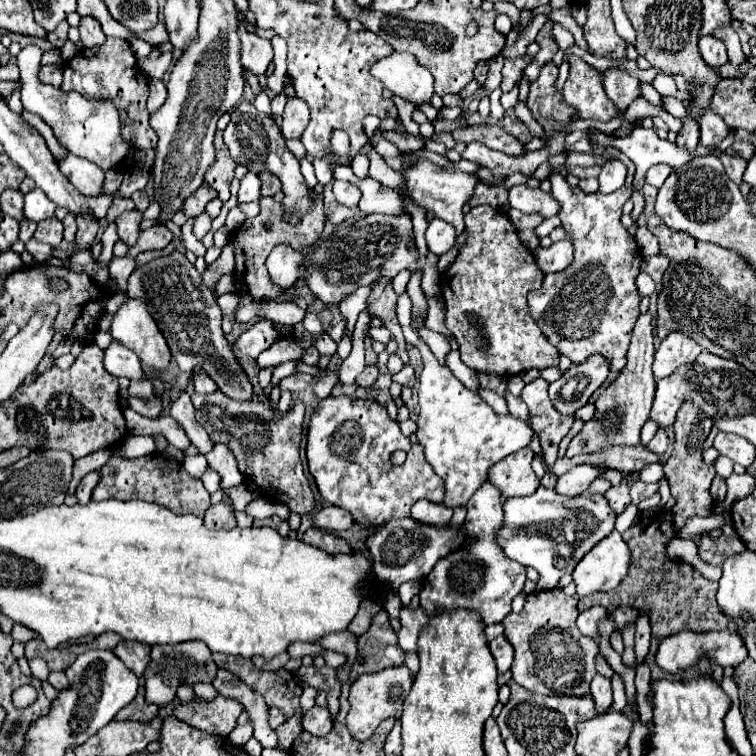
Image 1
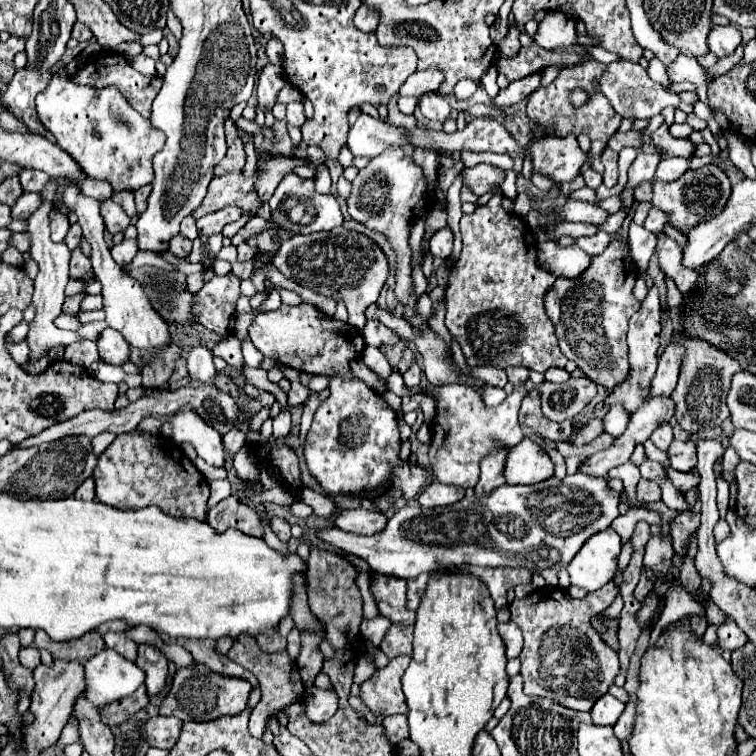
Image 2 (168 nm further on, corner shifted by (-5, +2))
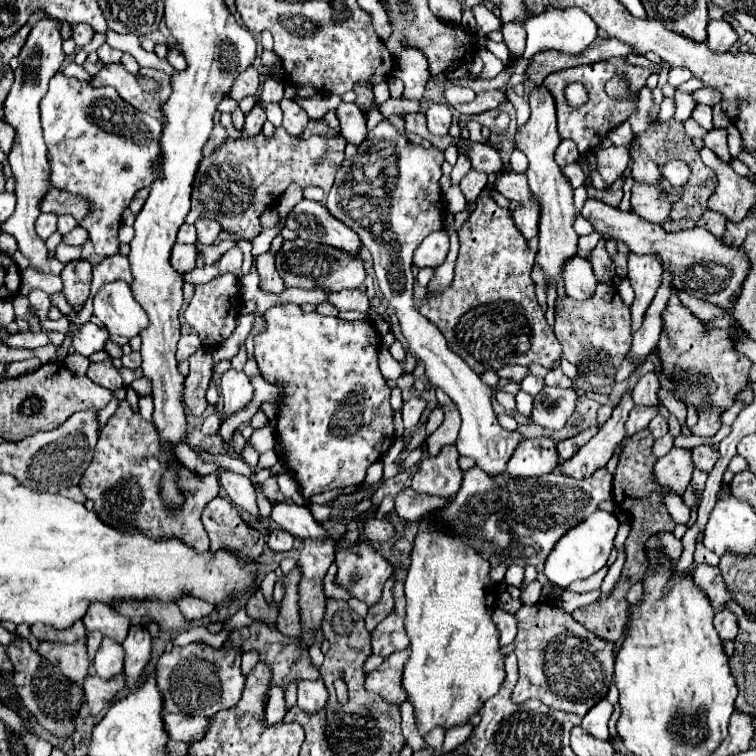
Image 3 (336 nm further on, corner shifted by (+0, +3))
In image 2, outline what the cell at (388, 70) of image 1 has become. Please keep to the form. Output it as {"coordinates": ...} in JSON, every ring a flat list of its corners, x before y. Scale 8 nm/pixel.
{"coordinates":[[425,93,419,97,419,109,427,119,445,123,451,117,451,105,439,93]]}

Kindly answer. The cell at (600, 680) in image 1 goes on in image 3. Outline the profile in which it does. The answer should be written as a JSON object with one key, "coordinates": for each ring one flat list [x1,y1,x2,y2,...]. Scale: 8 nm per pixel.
{"coordinates":[[604,698,600,700,596,706,592,706,588,710,588,714,584,716,582,720,582,728,586,732,590,732,592,736,596,738,602,738,602,740,608,740,608,720,614,712,614,706]]}

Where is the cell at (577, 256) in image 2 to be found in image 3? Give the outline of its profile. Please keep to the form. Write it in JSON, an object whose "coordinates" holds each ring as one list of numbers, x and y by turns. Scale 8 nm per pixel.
{"coordinates":[[578,254,564,260,562,270,560,270,560,278,564,282,566,294,570,298,576,298,576,300,588,298,596,288,596,278,592,274,590,262,580,258]]}

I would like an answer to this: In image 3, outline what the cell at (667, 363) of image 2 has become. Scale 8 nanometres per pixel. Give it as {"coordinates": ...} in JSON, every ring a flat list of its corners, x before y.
{"coordinates":[[648,372,644,374,638,384,632,390,632,398,636,404,644,404,644,406,656,406,658,400,658,390,660,390,660,380,656,376,656,372]]}

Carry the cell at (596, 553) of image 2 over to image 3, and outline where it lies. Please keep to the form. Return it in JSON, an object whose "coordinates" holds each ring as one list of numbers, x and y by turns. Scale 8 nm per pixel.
{"coordinates":[[604,510,594,512,588,520,580,522,576,528,572,528,572,532,564,534,564,540,560,540,560,544,556,544,556,548,552,550,552,556,548,556,544,570,548,580,558,586,568,586,574,580,584,580,596,574,600,568,606,566,610,558,616,530,618,530,616,516]]}

